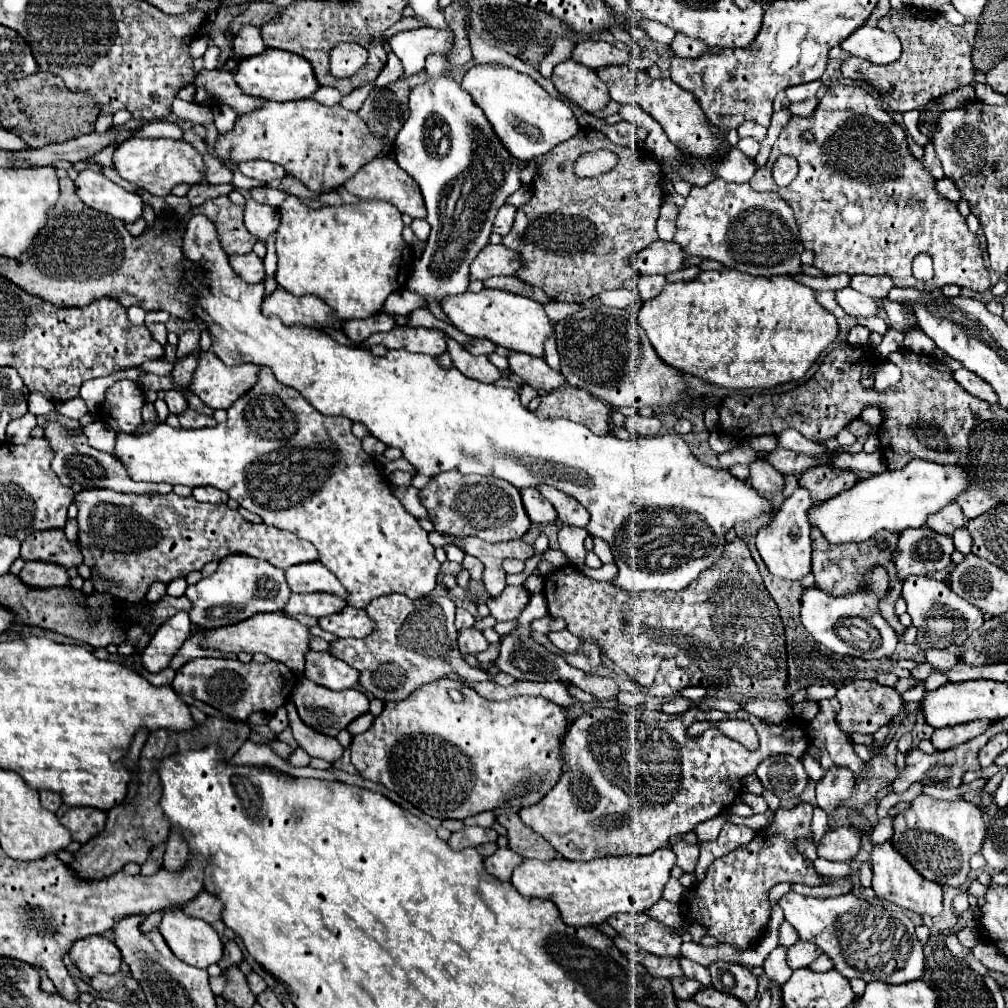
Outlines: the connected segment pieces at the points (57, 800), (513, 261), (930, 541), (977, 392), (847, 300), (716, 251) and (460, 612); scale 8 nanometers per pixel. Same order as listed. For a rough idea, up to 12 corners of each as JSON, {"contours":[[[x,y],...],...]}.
{"contours":[[[41,790],[43,808],[57,812],[61,796],[51,790]],[[487,244],[471,262],[469,278],[511,276],[521,260],[503,244]],[[923,526],[901,532],[893,560],[901,578],[945,570],[951,536]],[[967,368],[955,372],[955,380],[975,398],[997,404],[995,390]],[[853,288],[835,290],[849,316],[875,316],[877,302]],[[693,186],[673,240],[753,276],[801,272],[775,192]],[[457,608],[455,626],[471,628],[475,618],[471,612]]]}

